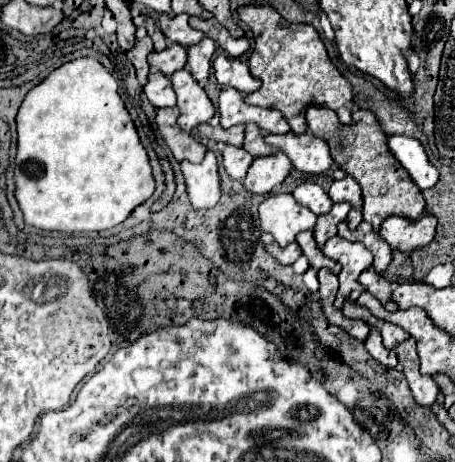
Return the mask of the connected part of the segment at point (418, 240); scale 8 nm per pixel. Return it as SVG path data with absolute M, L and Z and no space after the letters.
M391 216L381 224L379 236L399 252L413 252L427 246L435 236L437 220L433 216L423 216L417 222L409 222L401 216Z

